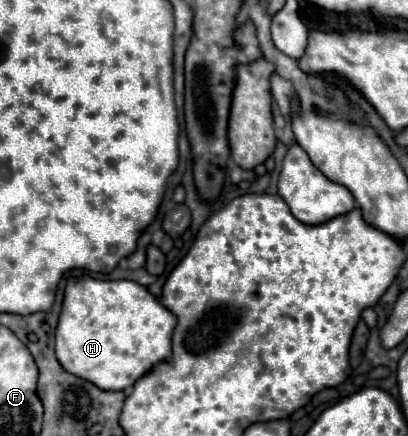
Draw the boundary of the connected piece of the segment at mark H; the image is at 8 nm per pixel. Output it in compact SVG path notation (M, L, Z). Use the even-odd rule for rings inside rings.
M84 276L66 284L64 304L56 326L56 356L64 370L102 390L126 390L154 364L172 354L174 326L176 316L172 316L172 312L168 312L168 308L164 308L142 284L132 280L96 280Z

